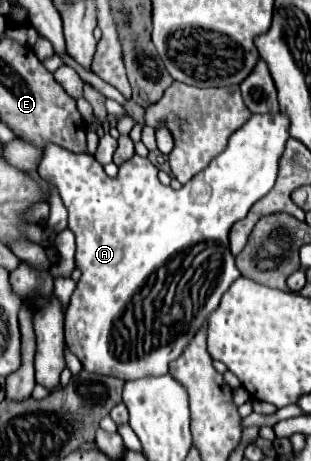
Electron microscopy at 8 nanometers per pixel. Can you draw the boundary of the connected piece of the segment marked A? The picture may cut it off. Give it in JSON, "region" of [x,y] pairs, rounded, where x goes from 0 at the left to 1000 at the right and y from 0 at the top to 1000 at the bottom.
{"region":[[[817,247],[740,295],[727,325],[579,412],[521,403],[508,364],[476,343],[431,338],[386,360],[373,386],[347,386],[331,360],[296,338],[219,330],[167,308],[141,317],[122,377],[186,403],[206,447],[219,451],[219,495],[244,508],[244,577],[264,603],[225,646],[206,729],[270,803],[360,811],[386,824],[540,807],[547,785],[592,764],[701,668],[714,638],[772,599],[733,534],[733,503],[752,482],[797,464],[823,434],[875,412],[894,347],[926,299],[926,256],[913,256],[913,247]]]}

